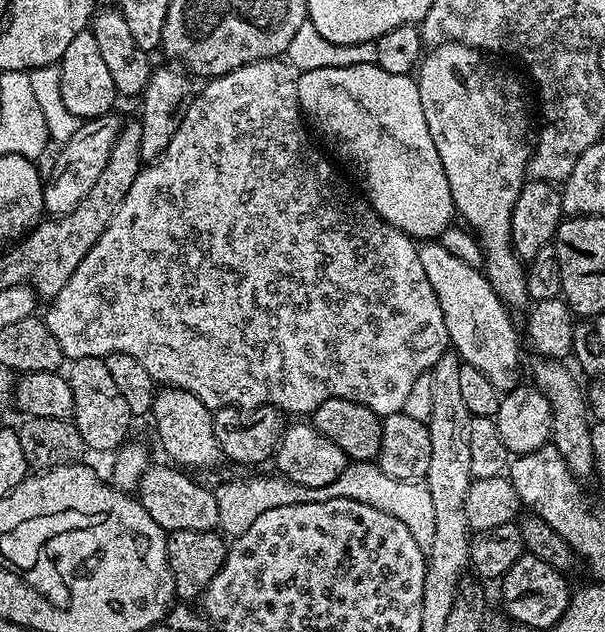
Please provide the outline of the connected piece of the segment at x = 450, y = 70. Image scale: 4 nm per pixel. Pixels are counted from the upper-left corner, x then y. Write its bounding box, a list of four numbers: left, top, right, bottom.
[417,42,533,308]

